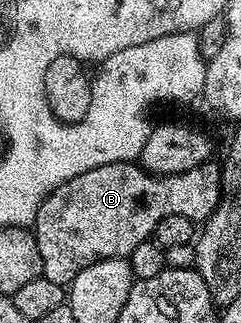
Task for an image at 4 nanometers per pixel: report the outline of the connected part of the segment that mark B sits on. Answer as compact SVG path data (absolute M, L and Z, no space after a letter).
M114 162L113 164L105 164L104 166L93 168L91 171L83 172L73 177L68 182L61 184L54 190L54 193L41 203L39 211L36 214L33 223L33 233L37 240L37 248L41 248L41 264L43 265L43 277L53 280L53 284L66 287L77 276L77 272L81 272L85 268L89 268L89 264L99 262L103 258L126 258L130 259L133 248L137 248L137 244L148 241L155 233L155 226L165 220L165 216L185 216L190 222L202 224L207 221L207 217L217 208L221 197L221 170L218 165L204 164L202 166L194 166L192 170L186 170L180 174L151 174L144 170L142 165L130 162Z

